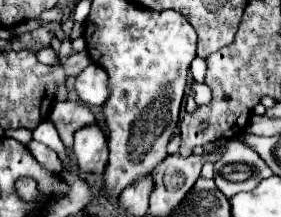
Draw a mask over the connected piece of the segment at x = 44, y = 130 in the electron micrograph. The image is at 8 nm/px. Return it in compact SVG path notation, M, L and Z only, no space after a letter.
M46 119L44 123L40 123L36 129L34 129L34 139L36 141L40 141L40 143L44 143L44 145L48 145L50 149L54 149L56 153L58 153L58 157L60 157L60 161L62 161L62 165L64 165L64 171L74 171L74 167L70 165L70 161L68 161L68 153L66 153L66 147L62 145L62 141L60 141L60 137L58 137L58 131L56 131L56 127L54 127L54 123L50 121L50 119Z

